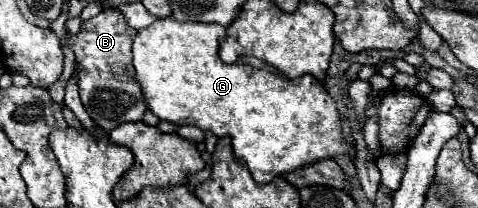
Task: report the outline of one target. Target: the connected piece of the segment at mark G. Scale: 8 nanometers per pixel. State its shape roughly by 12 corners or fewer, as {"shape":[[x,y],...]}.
{"shape":[[226,28],[134,38],[154,116],[230,136],[266,184],[354,150],[316,78],[224,64]]}

